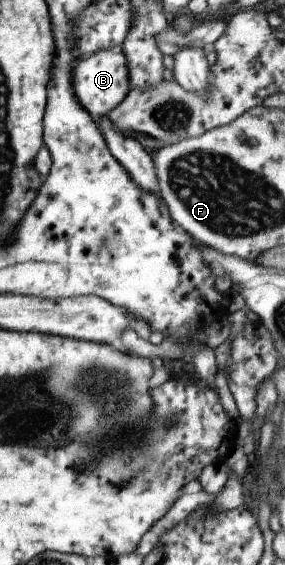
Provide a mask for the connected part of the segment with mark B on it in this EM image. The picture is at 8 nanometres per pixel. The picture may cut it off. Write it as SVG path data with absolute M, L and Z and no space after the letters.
M121 45L110 49L98 49L89 56L79 58L72 68L72 91L76 101L90 117L103 117L113 110L129 92L126 59Z

